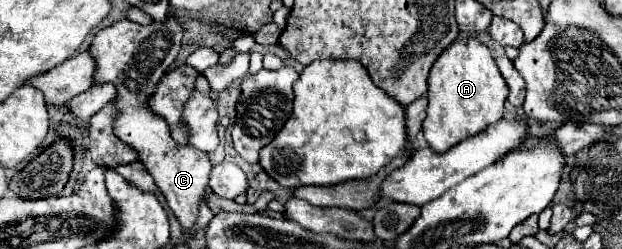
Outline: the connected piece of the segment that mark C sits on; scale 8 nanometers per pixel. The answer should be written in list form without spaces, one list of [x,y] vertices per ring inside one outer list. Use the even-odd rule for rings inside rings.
[[[169,16],[165,22],[151,22],[149,26],[131,20],[119,20],[99,30],[89,50],[97,58],[95,82],[113,82],[117,86],[115,100],[121,116],[115,122],[115,134],[139,152],[139,160],[155,178],[155,184],[165,196],[167,206],[177,216],[181,228],[189,232],[197,224],[199,206],[205,190],[209,188],[209,174],[213,164],[209,156],[201,150],[175,144],[169,134],[167,122],[145,108],[165,68],[169,68],[177,58],[181,50],[181,36],[183,26],[177,22],[175,16]]]

